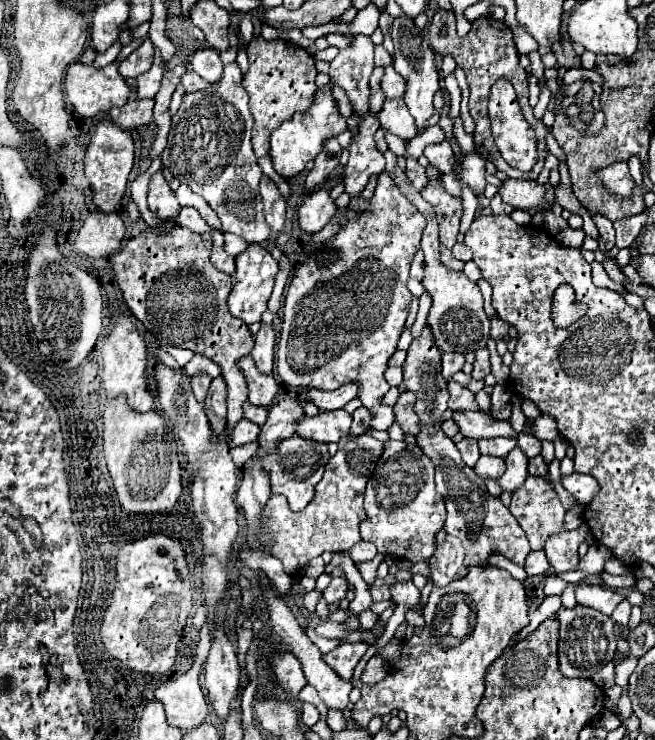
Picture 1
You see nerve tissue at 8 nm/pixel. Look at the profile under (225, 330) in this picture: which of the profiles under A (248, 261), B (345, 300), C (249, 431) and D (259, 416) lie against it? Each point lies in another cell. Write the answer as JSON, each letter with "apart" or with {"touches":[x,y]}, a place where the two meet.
{"A":{"touches":[228,307]},"B":"apart","C":{"touches":[235,424]},"D":{"touches":[242,409]}}

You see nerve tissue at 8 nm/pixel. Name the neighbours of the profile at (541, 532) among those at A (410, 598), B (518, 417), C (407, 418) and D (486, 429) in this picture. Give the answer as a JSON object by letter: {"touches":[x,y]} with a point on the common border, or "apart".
{"A":"apart","B":"apart","C":"apart","D":"apart"}

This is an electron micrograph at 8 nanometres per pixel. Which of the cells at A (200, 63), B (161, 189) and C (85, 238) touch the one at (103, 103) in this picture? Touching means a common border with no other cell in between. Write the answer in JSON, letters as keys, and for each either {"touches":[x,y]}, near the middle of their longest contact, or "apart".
{"A":"apart","B":"apart","C":"apart"}

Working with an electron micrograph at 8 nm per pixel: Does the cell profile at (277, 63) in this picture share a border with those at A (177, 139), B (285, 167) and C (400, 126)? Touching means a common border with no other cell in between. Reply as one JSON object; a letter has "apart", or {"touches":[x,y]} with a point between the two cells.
{"A":{"touches":[251,115]},"B":{"touches":[288,119]},"C":"apart"}

